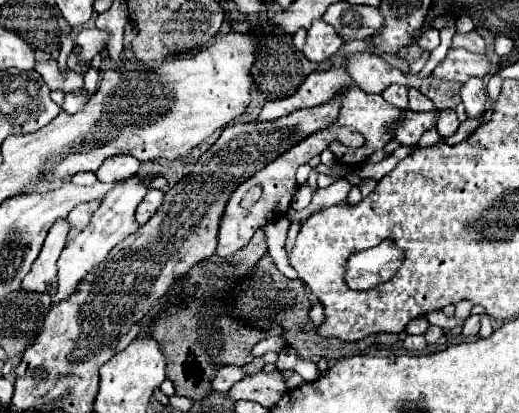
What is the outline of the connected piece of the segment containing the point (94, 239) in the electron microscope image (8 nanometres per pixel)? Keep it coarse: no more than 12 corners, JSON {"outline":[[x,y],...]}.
{"outline":[[143,173],[115,185],[61,251],[51,305],[137,231]]}

